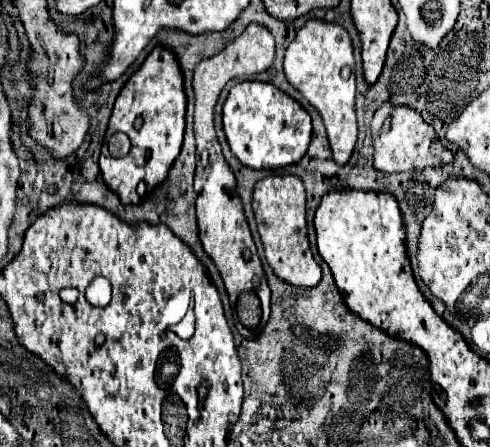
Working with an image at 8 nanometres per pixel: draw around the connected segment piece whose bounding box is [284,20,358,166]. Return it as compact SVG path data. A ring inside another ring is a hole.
M308 20L304 28L298 30L296 38L290 42L290 46L284 52L284 74L286 80L320 112L322 122L326 126L332 160L340 166L344 166L356 144L356 112L354 112L354 76L344 80L340 76L342 68L354 68L354 54L352 54L352 42L348 32L338 24L326 24L322 20Z

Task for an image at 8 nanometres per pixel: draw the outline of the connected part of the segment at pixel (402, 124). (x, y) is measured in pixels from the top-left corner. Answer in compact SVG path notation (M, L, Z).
M384 104L374 112L372 124L372 148L374 148L374 166L382 174L424 170L430 166L444 166L452 162L452 152L442 146L434 128L422 120L422 116L408 106Z

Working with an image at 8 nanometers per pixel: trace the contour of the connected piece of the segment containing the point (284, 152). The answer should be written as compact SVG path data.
M240 82L236 84L222 110L224 132L232 154L248 168L282 168L298 162L312 138L312 120L308 112L288 94L268 82Z

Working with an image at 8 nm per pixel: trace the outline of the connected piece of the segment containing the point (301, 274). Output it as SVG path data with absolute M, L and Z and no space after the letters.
M268 176L256 182L252 194L252 210L258 224L258 234L264 244L264 256L274 274L286 284L314 288L320 282L320 266L310 254L306 234L306 190L298 176Z

